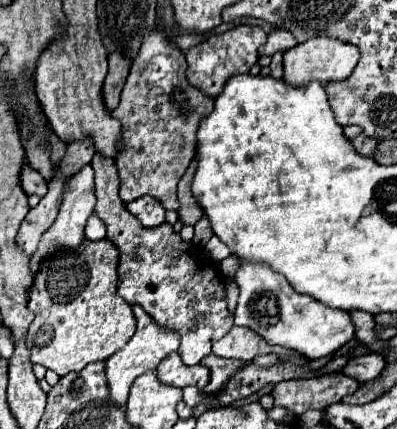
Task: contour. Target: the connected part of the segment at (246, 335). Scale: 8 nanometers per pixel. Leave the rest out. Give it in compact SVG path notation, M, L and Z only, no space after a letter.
M232 327L220 341L214 343L212 351L218 357L230 357L230 359L240 359L250 363L256 355L262 353L272 353L274 349L260 339L254 331L248 331L246 327Z

